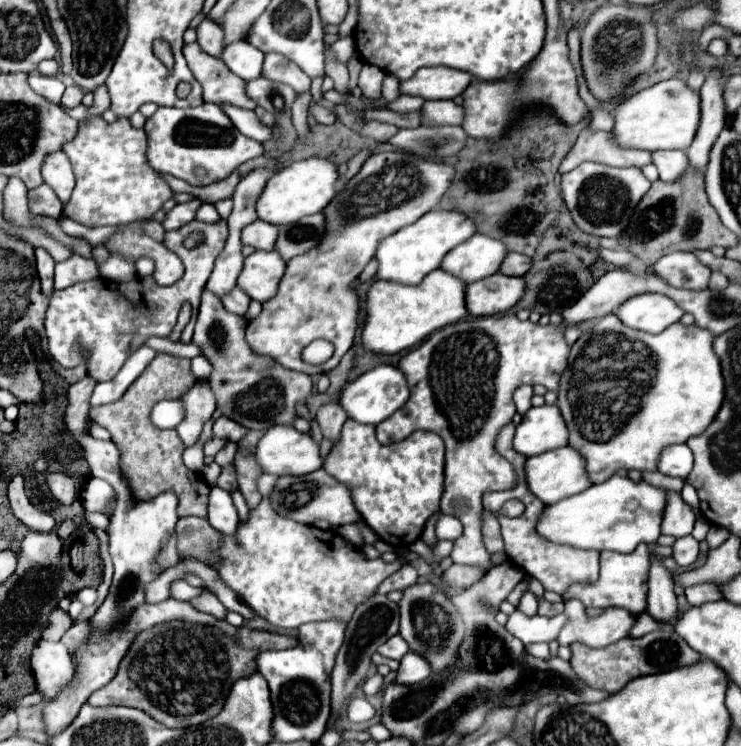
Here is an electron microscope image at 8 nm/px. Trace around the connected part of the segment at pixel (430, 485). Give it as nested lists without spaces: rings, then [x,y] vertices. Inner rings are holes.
[[[346,422],[325,462],[325,470],[352,490],[362,520],[390,546],[410,546],[426,520],[438,512],[444,486],[444,442],[434,432],[416,430],[402,442],[380,444],[374,426]]]

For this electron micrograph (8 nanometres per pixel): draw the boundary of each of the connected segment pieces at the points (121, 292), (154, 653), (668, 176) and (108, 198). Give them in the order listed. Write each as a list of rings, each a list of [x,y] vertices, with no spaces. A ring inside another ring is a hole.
[[[194,220],[178,230],[166,232],[164,244],[172,252],[176,252],[186,266],[184,278],[166,288],[160,288],[150,276],[146,280],[130,280],[130,282],[110,282],[106,278],[96,278],[92,282],[78,282],[70,288],[52,292],[52,300],[46,312],[46,334],[52,358],[64,368],[74,368],[78,362],[84,362],[82,350],[90,350],[92,356],[88,360],[88,374],[96,382],[112,380],[126,362],[126,358],[136,348],[140,348],[146,338],[168,336],[172,332],[184,302],[190,302],[192,318],[182,330],[180,342],[190,342],[200,306],[202,288],[206,286],[206,278],[210,278],[212,274],[214,260],[224,250],[226,238],[228,238],[226,220],[220,220],[218,224],[204,224]],[[194,232],[202,234],[202,242],[196,248],[186,250],[184,238]]]
[[[166,622],[162,626],[150,628],[142,632],[126,656],[120,662],[118,674],[100,690],[96,690],[90,698],[88,704],[92,706],[130,706],[144,710],[150,714],[154,720],[162,722],[168,728],[190,728],[196,724],[202,724],[216,714],[220,714],[226,696],[230,694],[230,688],[234,682],[242,676],[250,676],[256,672],[256,656],[266,650],[284,650],[296,646],[296,638],[286,638],[280,634],[270,634],[270,632],[260,632],[260,630],[248,630],[240,628],[238,638],[226,636],[222,630],[212,628],[212,626],[202,626],[202,624],[186,624],[186,622]]]
[[[656,150],[652,152],[652,164],[658,168],[660,178],[664,182],[670,182],[684,174],[688,168],[688,158],[682,150]]]
[[[94,118],[92,122],[82,122],[76,138],[64,146],[76,176],[76,188],[70,202],[64,204],[64,214],[88,228],[120,226],[152,218],[174,196],[174,190],[148,164],[146,146],[146,132],[134,128],[130,120],[106,124],[102,118]]]

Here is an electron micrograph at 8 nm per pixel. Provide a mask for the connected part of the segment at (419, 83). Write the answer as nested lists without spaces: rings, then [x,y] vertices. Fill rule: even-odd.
[[[448,66],[420,68],[410,80],[400,82],[400,92],[426,100],[450,100],[460,96],[470,82],[472,74]]]

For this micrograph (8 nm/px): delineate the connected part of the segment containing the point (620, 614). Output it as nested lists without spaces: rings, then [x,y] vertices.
[[[580,600],[566,602],[566,624],[560,630],[560,644],[582,642],[590,648],[604,648],[608,644],[618,642],[628,636],[628,630],[636,622],[636,618],[624,608],[606,608],[598,616],[588,616],[586,608]]]

